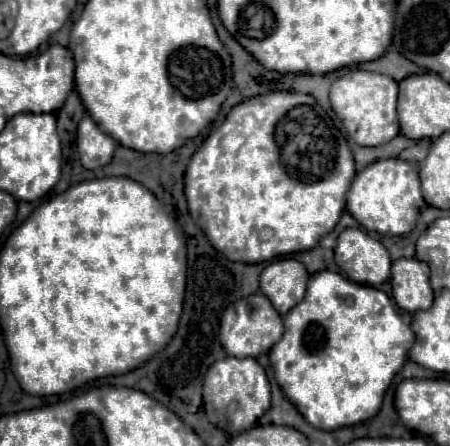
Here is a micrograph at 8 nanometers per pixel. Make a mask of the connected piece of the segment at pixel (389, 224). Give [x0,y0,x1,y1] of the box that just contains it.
[347,159,425,235]

